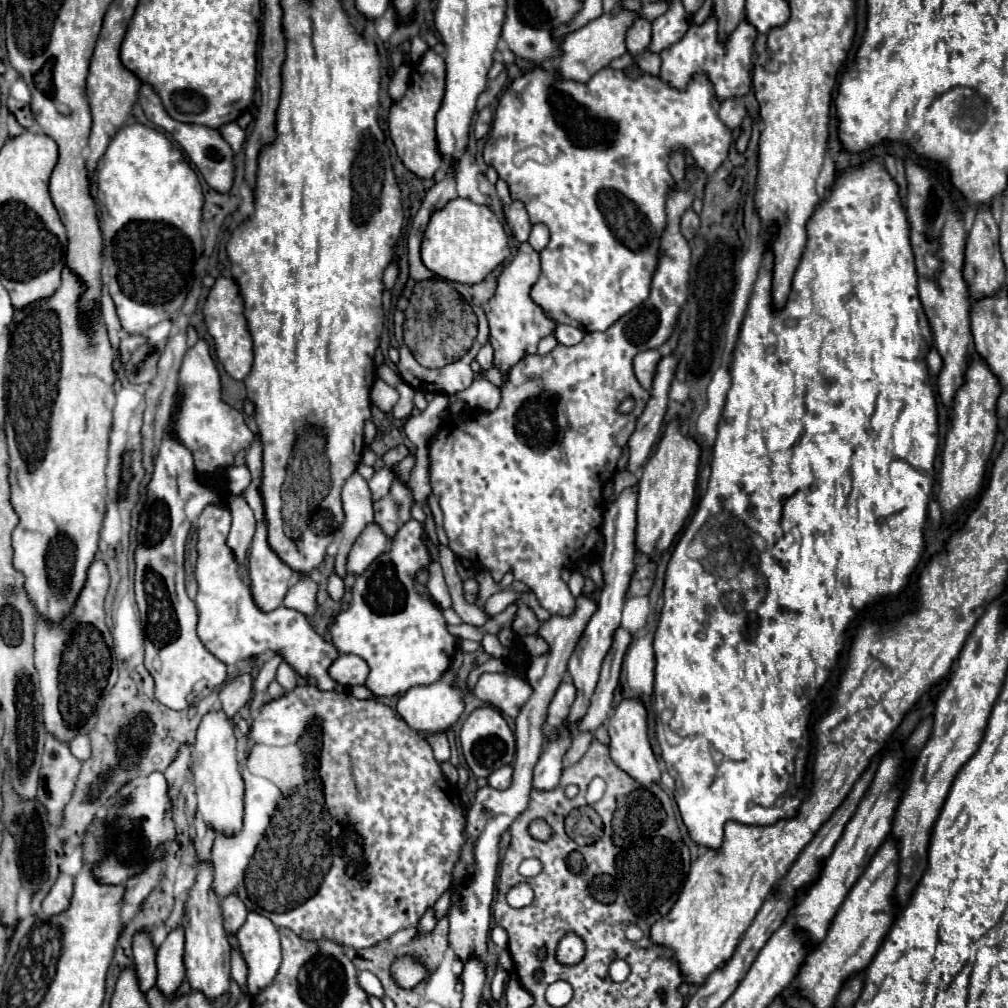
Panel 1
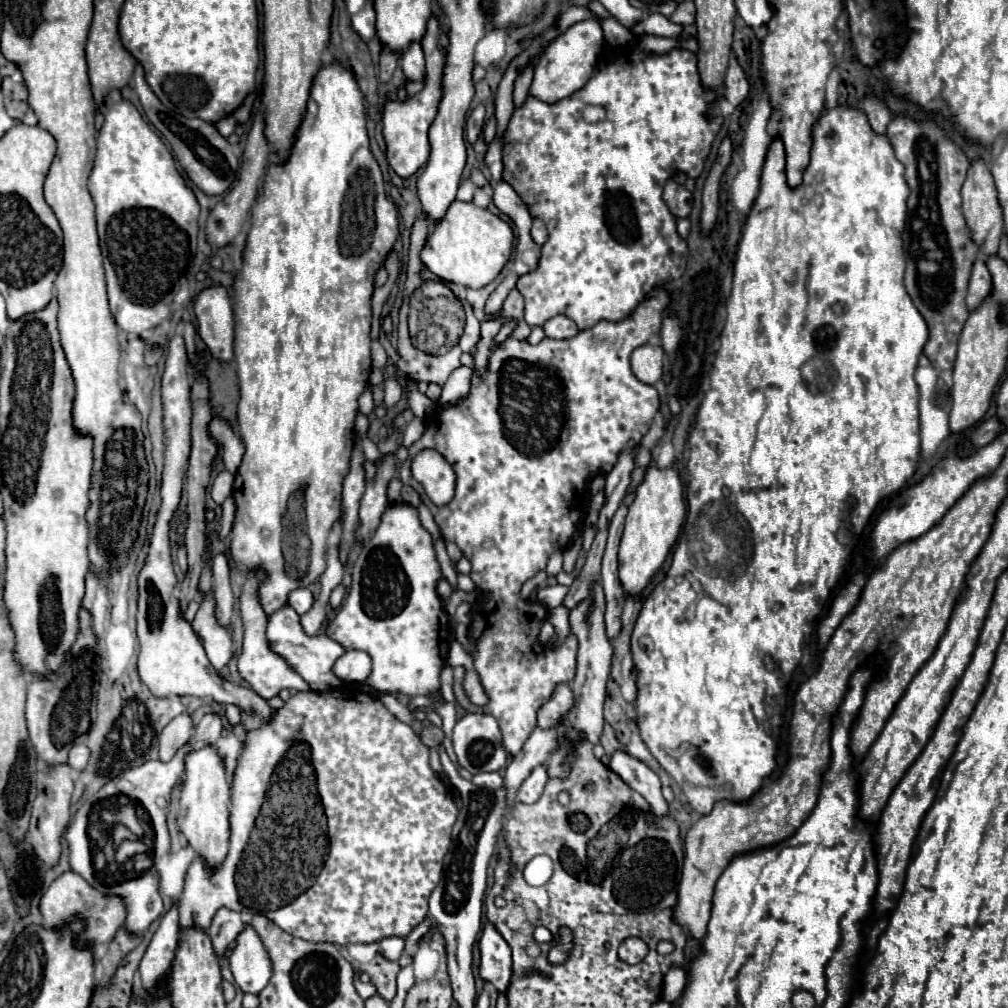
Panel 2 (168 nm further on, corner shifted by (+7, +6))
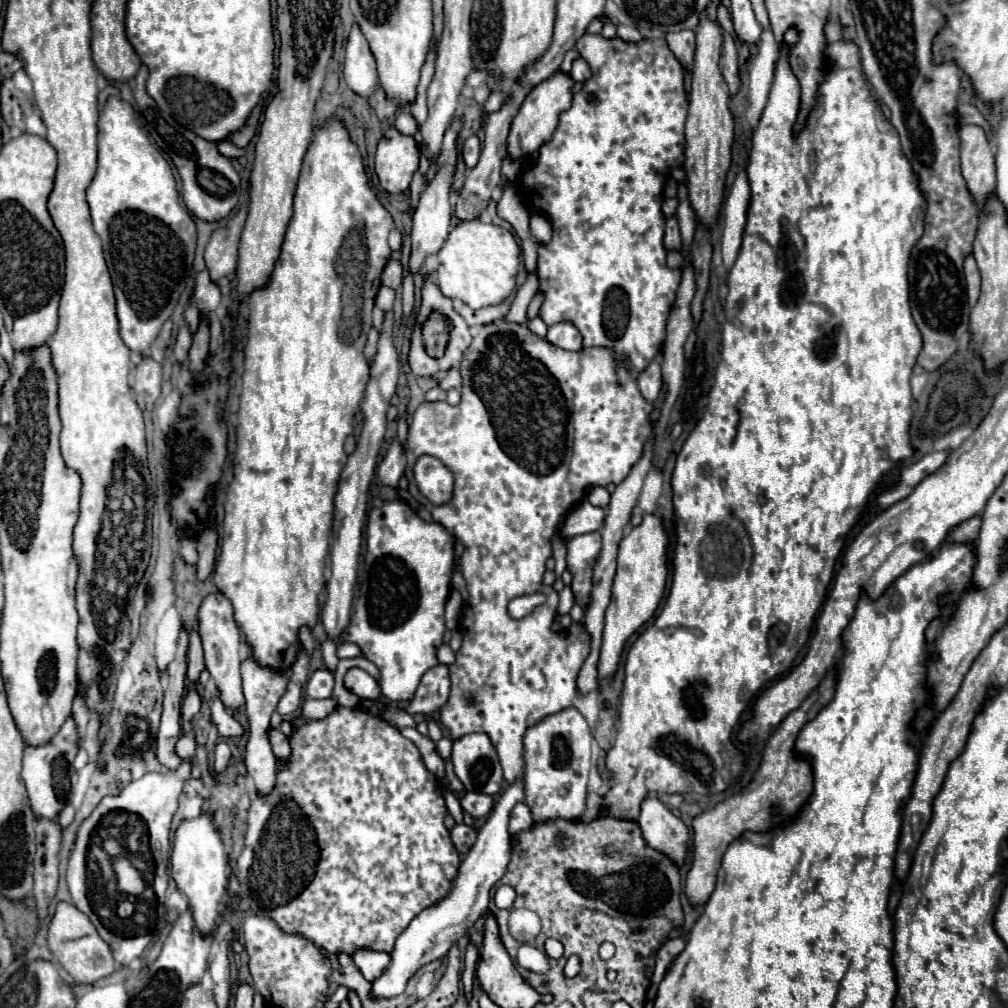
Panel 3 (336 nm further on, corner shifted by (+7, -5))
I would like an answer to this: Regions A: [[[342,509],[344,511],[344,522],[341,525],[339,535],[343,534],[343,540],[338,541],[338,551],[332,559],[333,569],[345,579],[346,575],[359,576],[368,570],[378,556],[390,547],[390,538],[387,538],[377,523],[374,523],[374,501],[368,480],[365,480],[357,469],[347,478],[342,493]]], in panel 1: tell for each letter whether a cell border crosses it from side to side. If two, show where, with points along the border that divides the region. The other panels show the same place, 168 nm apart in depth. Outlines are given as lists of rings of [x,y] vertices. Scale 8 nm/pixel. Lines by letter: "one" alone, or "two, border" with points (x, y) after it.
A: two, border (374, 523), (370, 523), (352, 544), (346, 555), (346, 574)

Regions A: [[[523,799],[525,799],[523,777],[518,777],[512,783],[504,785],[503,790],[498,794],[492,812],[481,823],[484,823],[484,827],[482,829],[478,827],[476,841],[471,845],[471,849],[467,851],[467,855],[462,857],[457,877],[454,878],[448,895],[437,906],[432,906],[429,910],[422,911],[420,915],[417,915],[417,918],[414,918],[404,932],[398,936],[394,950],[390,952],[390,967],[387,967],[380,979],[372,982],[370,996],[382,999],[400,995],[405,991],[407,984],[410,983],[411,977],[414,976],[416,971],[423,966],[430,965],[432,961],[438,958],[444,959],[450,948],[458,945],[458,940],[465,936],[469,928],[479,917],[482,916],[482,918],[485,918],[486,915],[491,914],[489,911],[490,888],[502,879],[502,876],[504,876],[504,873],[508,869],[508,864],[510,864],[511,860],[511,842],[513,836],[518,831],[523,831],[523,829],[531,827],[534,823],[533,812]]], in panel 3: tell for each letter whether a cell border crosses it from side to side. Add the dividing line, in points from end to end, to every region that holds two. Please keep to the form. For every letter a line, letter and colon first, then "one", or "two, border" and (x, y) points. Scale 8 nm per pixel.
A: two, border (522, 800), (512, 808), (509, 814), (508, 830), (513, 835)

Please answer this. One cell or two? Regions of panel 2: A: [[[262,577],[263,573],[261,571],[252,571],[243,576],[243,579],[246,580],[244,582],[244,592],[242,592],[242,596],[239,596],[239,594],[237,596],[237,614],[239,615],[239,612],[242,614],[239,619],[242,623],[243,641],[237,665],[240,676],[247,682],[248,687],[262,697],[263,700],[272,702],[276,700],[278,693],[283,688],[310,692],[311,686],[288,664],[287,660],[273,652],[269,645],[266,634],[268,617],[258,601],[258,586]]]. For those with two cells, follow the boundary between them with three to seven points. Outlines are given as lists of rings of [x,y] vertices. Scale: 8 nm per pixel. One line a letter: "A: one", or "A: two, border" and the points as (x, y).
A: one

